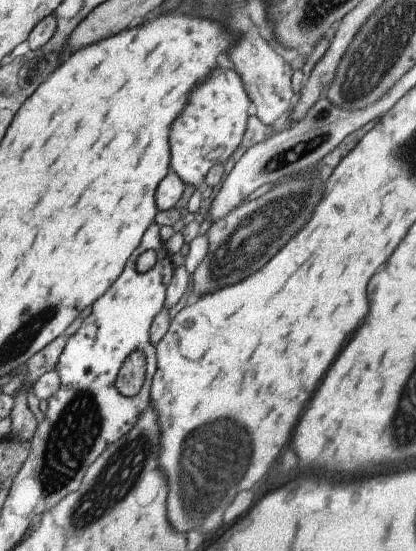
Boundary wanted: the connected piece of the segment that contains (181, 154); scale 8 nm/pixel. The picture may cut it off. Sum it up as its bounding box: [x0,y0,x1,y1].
[169,66,250,190]

